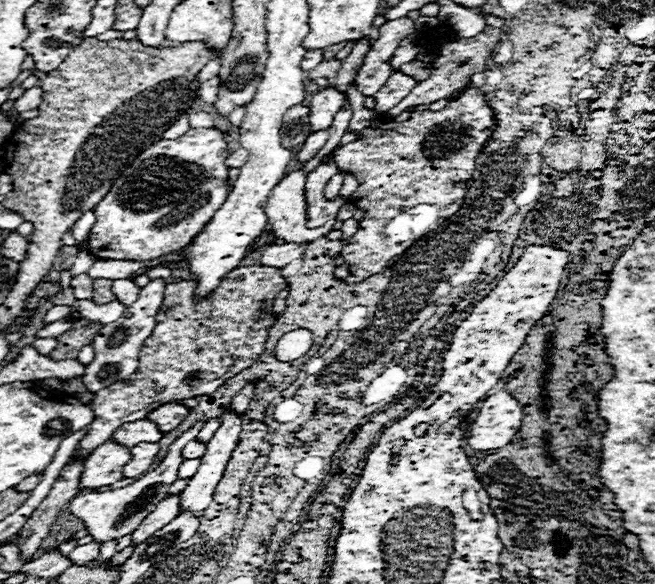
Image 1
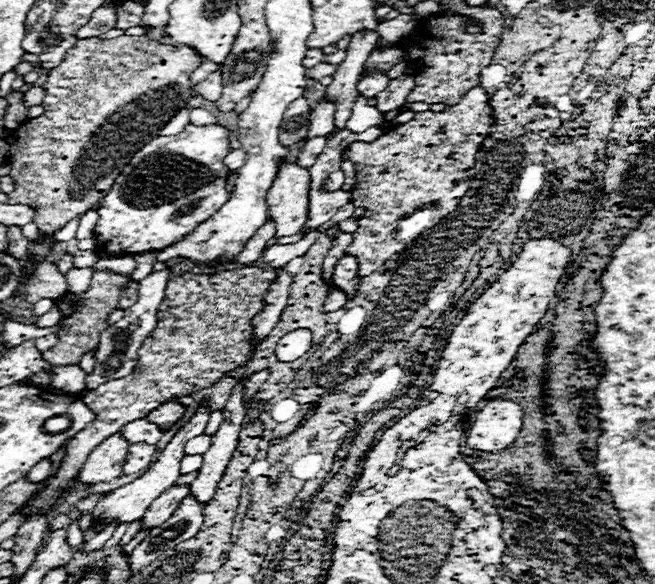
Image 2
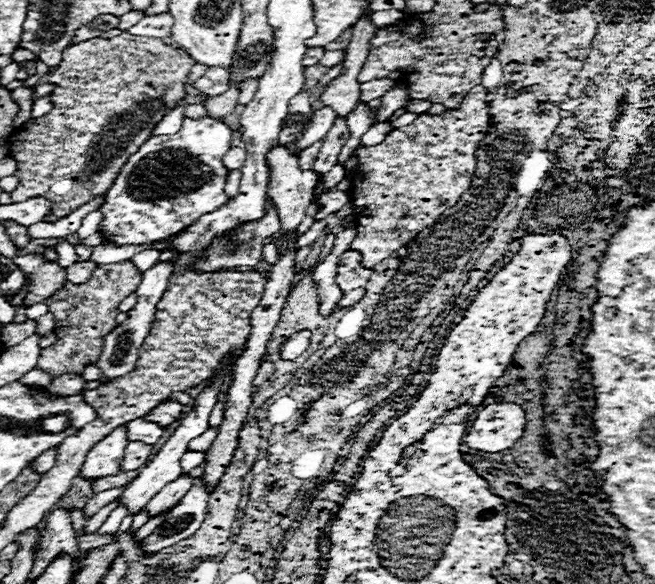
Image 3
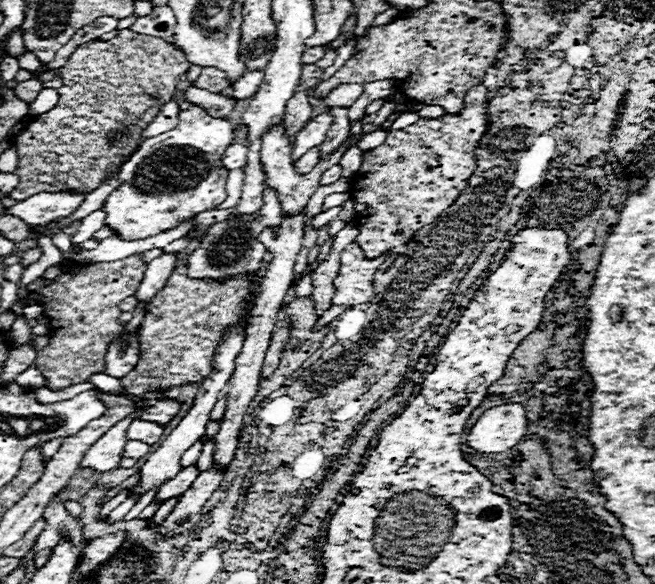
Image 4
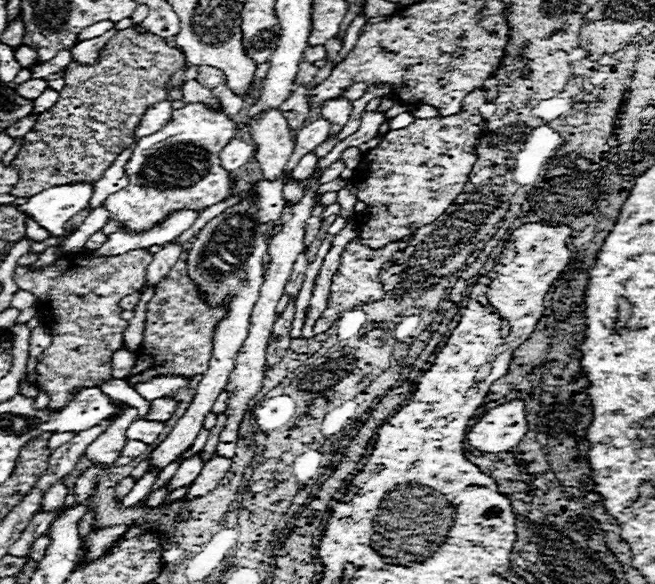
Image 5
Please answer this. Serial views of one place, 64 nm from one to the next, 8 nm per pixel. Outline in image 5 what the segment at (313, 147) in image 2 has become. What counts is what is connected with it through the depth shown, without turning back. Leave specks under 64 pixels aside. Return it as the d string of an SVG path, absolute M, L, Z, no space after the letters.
M312 152L312 154L306 154L306 156L296 164L296 168L292 170L292 178L296 178L296 180L306 180L306 178L314 172L316 162L318 162L318 158L316 158L314 152Z

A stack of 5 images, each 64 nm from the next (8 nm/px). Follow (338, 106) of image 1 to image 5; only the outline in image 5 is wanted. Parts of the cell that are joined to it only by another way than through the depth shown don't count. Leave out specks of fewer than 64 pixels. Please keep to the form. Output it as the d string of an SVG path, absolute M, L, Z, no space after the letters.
M318 118L310 124L306 124L304 128L298 130L296 134L296 144L294 144L294 152L286 164L286 172L292 172L292 168L300 162L300 158L308 152L312 152L316 146L320 146L326 138L328 138L328 130L330 130L330 122L326 118Z

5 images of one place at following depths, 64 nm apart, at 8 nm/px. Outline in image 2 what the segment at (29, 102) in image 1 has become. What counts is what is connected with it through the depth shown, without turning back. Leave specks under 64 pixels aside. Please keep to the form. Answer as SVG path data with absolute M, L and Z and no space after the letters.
M32 86L32 88L26 92L24 102L28 104L28 108L32 108L34 104L42 104L42 98L44 98L44 88L40 88L40 86Z

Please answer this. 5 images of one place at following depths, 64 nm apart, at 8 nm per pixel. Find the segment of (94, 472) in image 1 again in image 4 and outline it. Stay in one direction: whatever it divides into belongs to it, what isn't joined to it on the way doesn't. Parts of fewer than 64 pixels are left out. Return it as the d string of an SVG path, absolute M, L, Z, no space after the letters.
M134 416L124 418L122 422L118 422L116 426L112 426L108 430L108 434L104 434L100 440L96 440L88 452L82 458L82 468L90 468L94 472L110 472L116 470L122 458L122 450L128 442L126 438L126 430L130 426L130 422L134 420Z

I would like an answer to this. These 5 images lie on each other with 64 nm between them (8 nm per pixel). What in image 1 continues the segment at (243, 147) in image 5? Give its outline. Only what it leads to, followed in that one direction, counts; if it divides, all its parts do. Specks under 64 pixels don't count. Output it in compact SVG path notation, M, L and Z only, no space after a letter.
M238 148L236 152L232 152L232 154L228 156L226 166L228 166L228 168L242 168L242 166L246 164L246 160L248 160L248 150L246 150L246 148Z

